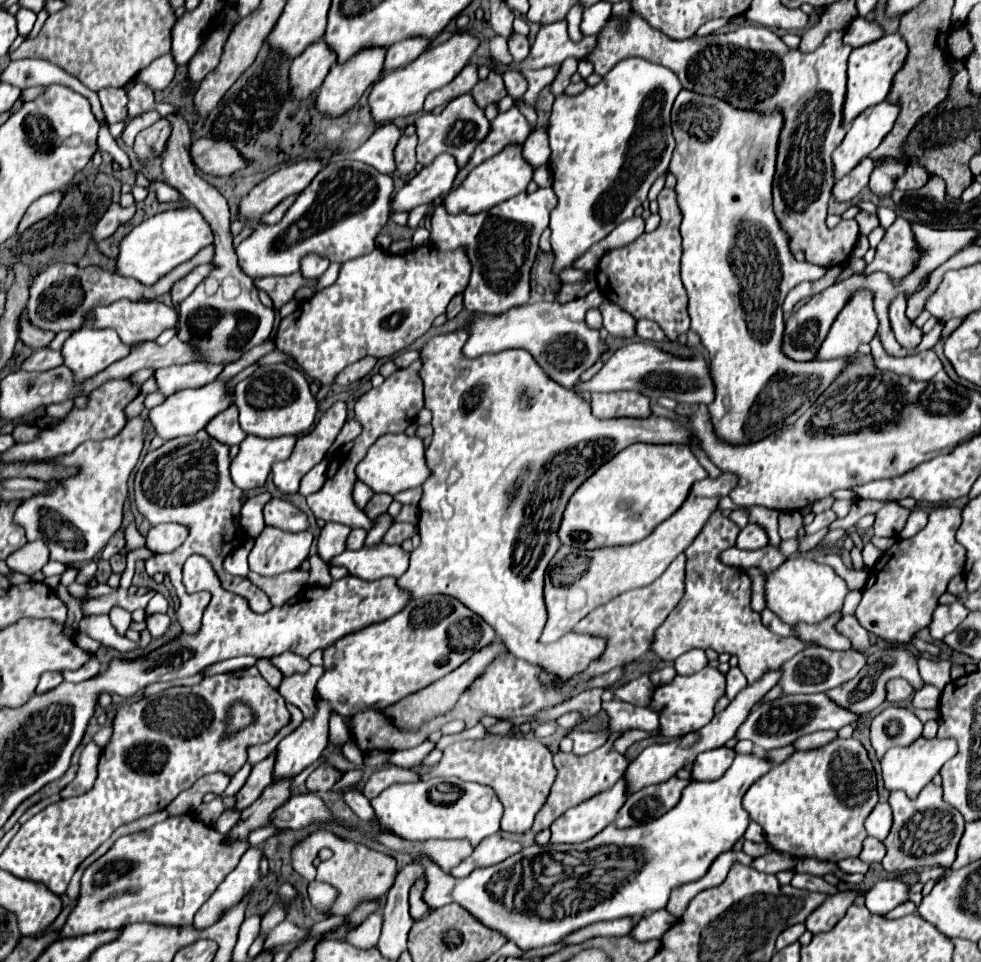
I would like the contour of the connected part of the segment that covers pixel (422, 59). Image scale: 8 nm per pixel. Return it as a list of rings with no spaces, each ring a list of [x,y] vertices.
[[[459,34],[451,40],[435,46],[431,52],[423,52],[415,62],[407,64],[405,68],[397,68],[393,72],[387,72],[371,90],[369,94],[369,106],[371,114],[379,124],[385,124],[387,120],[393,120],[397,116],[409,116],[423,108],[423,100],[429,92],[439,90],[447,86],[469,62],[469,58],[479,48],[479,38],[471,34]]]

